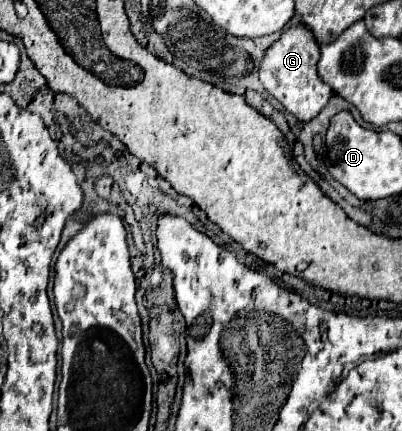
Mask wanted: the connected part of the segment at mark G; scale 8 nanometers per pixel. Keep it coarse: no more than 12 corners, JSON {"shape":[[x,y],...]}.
{"shape":[[287,28],[259,80],[287,112],[313,120],[333,96],[317,76],[319,44]]}

